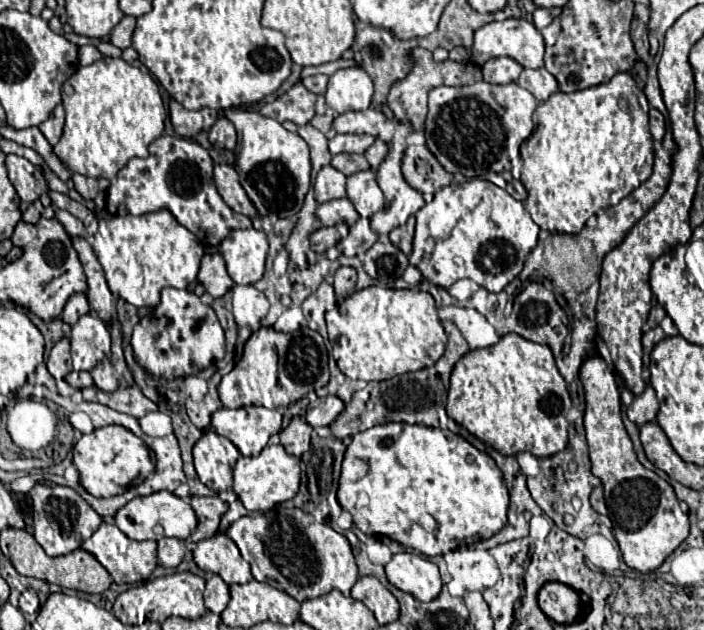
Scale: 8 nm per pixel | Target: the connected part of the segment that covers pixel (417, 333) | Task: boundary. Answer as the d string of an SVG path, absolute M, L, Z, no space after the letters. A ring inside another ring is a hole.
M371 285L355 291L325 315L333 357L349 379L385 381L395 375L419 371L437 363L447 335L437 317L431 293L419 289L385 289Z

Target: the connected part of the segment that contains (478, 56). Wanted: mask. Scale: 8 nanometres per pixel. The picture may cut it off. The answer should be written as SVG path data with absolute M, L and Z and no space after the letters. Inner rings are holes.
M505 19L505 21L487 23L487 25L483 25L481 29L475 31L475 43L471 47L471 59L477 65L483 65L485 61L489 61L493 57L507 55L523 67L537 69L537 67L543 67L543 53L545 53L543 37L535 29L535 25L529 23L527 19Z

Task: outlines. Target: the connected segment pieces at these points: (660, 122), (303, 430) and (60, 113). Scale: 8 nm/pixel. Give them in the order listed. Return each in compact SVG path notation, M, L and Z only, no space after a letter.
M651 109L649 111L649 121L651 121L651 135L653 135L653 139L661 141L665 137L665 117L657 109Z
M293 417L291 423L289 423L289 427L279 433L281 445L285 447L285 451L287 451L289 455L301 457L301 455L309 449L311 431L313 431L313 427L307 425L303 417Z
M57 105L51 113L51 117L47 121L43 121L39 125L39 129L43 131L43 135L47 137L47 141L51 145L55 145L61 137L61 131L63 131L63 121L65 121L65 111L63 111L63 105Z

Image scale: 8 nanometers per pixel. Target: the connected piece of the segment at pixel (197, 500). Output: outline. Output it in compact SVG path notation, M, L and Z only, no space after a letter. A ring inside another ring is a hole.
M215 495L215 497L191 497L189 505L197 515L197 527L187 539L187 543L197 543L207 537L213 537L219 529L221 515L227 511L227 503Z

